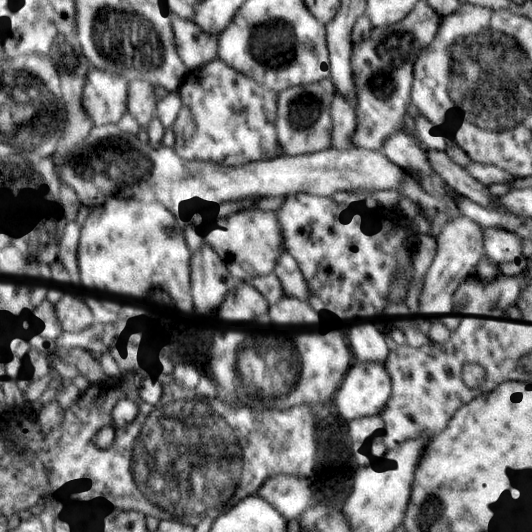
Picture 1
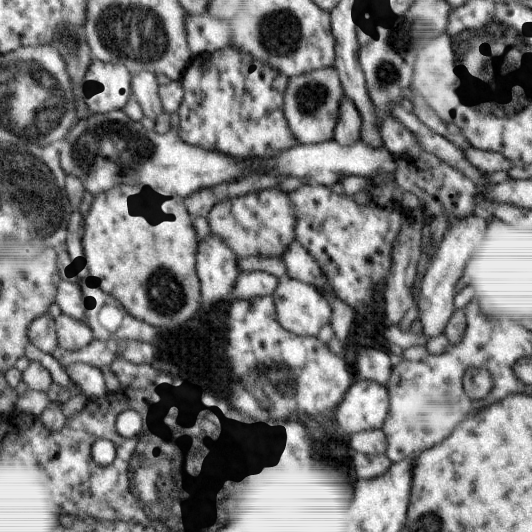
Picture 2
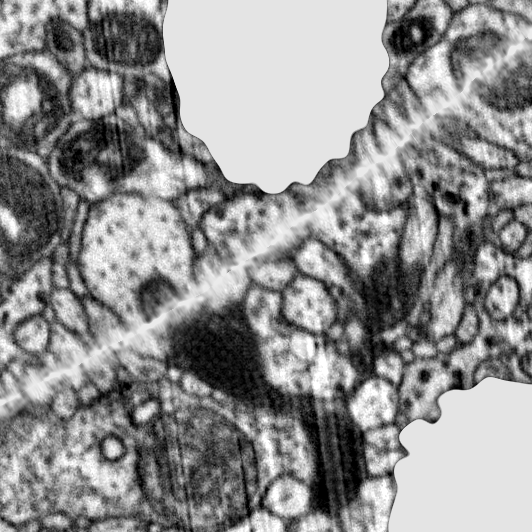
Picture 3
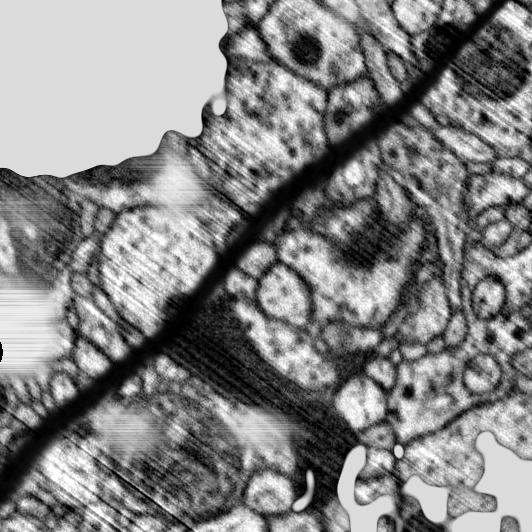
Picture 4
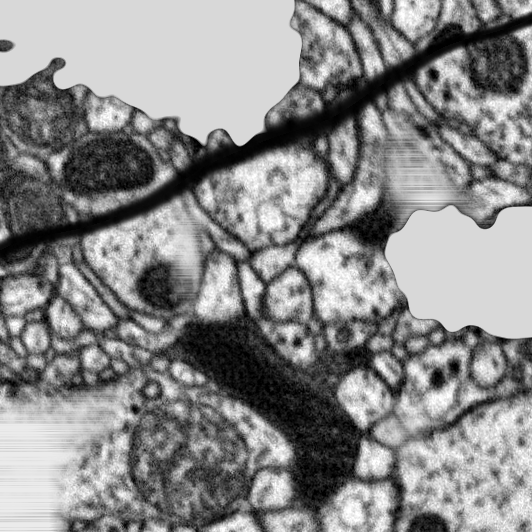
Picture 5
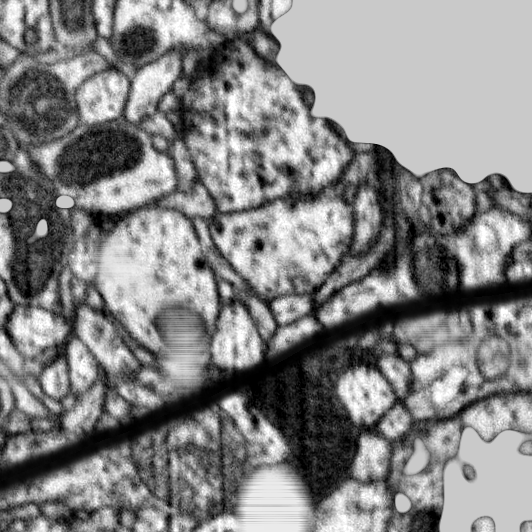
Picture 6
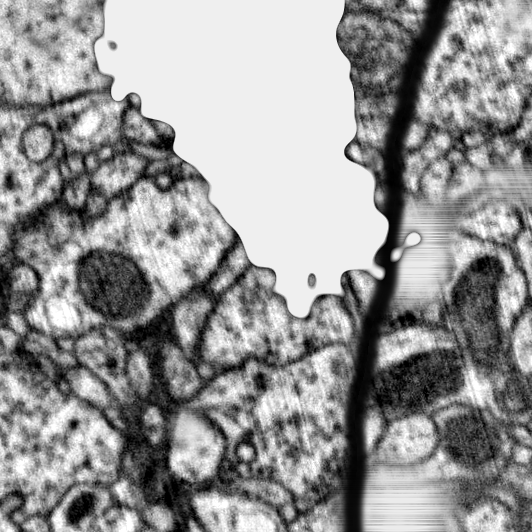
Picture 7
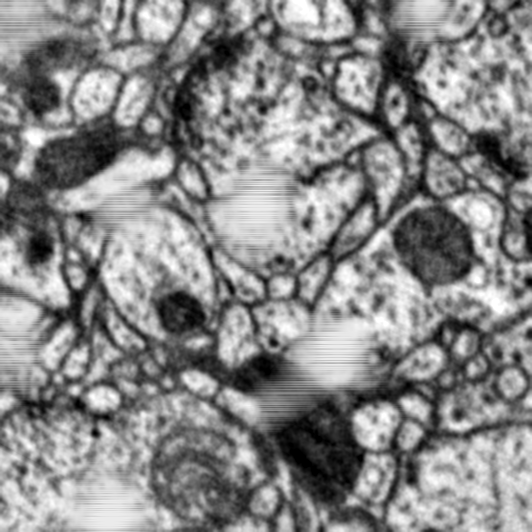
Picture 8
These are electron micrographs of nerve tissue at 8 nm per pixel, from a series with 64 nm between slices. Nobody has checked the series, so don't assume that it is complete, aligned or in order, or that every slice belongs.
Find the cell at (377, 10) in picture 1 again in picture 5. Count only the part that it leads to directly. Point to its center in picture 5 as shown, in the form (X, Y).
(418, 4)

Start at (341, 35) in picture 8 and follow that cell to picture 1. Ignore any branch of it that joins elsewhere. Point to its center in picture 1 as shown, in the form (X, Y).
(274, 39)

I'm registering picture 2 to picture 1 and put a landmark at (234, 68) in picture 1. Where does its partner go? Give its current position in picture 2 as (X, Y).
(235, 57)

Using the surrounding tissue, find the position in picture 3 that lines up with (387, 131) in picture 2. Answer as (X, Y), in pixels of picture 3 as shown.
(381, 139)

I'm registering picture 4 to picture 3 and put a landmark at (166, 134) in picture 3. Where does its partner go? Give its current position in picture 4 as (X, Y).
(188, 144)

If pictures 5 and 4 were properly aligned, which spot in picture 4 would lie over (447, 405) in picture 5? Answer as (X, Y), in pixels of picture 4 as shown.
(446, 411)

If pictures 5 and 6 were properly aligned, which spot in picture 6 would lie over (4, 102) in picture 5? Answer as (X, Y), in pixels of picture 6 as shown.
(1, 95)

